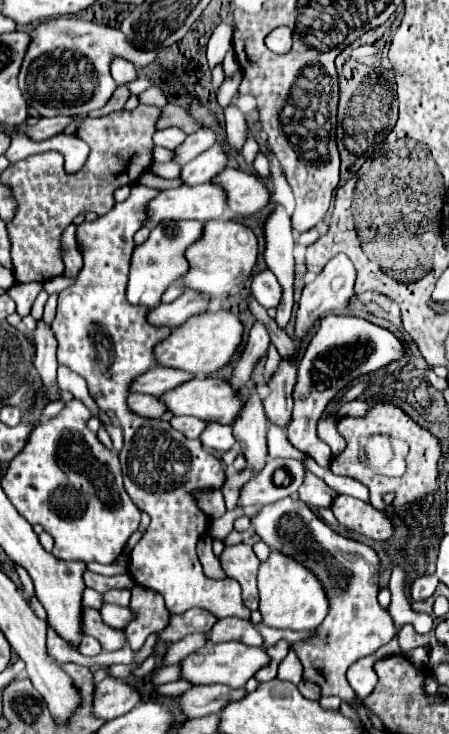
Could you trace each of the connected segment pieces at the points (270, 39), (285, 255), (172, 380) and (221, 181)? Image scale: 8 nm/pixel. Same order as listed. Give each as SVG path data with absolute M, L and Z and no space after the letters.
M281 26L281 28L275 28L267 38L265 38L265 44L269 50L277 52L277 54L285 54L287 50L291 50L291 30Z
M277 204L275 210L267 216L263 224L263 234L265 234L265 250L263 250L265 264L277 276L283 288L283 298L281 304L277 306L275 320L281 328L285 328L285 324L291 318L293 278L295 278L295 260L293 260L295 238L291 230L291 218L285 206Z
M153 366L149 372L137 376L137 380L131 384L131 392L145 392L149 396L161 396L163 392L167 392L167 390L175 388L177 384L183 384L191 378L193 376L183 370Z
M223 168L211 180L211 184L225 188L227 206L239 216L247 216L261 210L269 200L269 190L263 180L239 168Z

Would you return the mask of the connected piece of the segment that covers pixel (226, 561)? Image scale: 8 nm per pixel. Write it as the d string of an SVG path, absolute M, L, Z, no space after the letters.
M247 544L237 546L225 546L225 550L219 556L221 568L227 574L227 578L233 578L241 584L243 590L243 602L249 610L257 610L259 594L257 594L257 570L259 570L259 558Z

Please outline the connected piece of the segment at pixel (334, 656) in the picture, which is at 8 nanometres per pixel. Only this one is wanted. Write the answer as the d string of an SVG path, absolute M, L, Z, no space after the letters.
M291 498L265 504L251 516L251 526L257 536L277 552L301 560L309 572L321 580L329 596L329 614L315 628L311 638L293 642L289 648L303 664L303 680L321 688L321 696L339 696L343 702L353 702L355 694L345 678L347 668L361 656L367 656L393 638L393 620L377 602L379 592L379 554L361 542L343 538L333 532L321 518L305 518L305 504Z

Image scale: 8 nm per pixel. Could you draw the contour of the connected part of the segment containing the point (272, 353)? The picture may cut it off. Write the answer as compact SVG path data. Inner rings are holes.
M269 344L269 350L267 350L267 364L265 364L265 370L267 370L267 378L277 370L277 366L279 366L279 360L281 360L281 356L279 356L279 352L277 352L277 348L273 346L273 344Z

